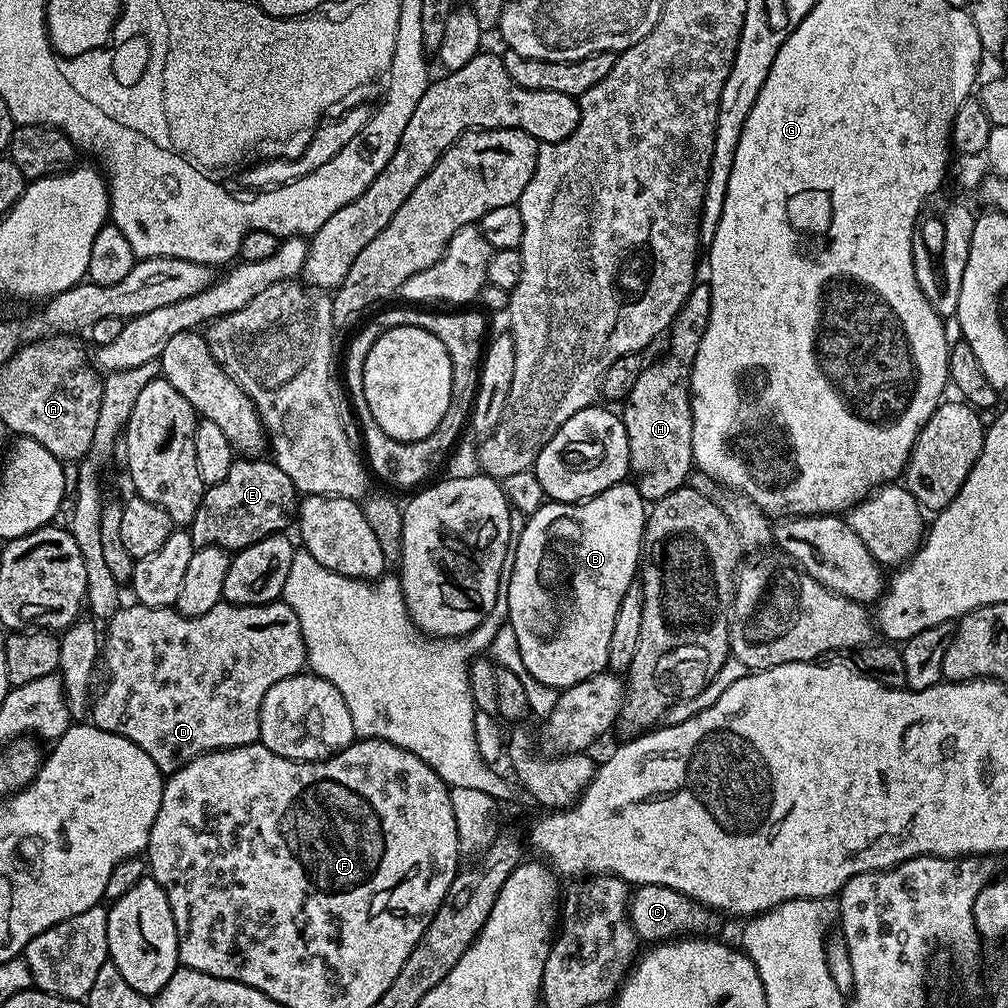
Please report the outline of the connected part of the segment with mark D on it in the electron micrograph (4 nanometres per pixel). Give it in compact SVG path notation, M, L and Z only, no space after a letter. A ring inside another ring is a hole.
M135 602L130 606L121 606L108 621L102 636L102 664L108 667L108 681L104 684L104 689L91 701L90 720L97 728L107 732L117 732L122 738L130 738L158 766L158 770L165 774L177 772L186 762L198 758L203 752L217 752L223 748L237 748L247 744L255 744L260 738L260 711L262 710L262 698L266 698L266 690L274 686L282 678L299 676L306 668L306 653L304 650L304 639L302 638L302 626L298 626L298 614L290 610L290 606L283 602L273 602L270 604L230 604L221 602L206 610L206 614L197 616L183 616L171 608L151 608L145 604Z

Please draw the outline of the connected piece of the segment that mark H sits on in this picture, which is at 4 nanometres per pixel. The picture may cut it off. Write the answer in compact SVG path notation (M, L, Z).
M707 282L693 287L680 313L672 321L668 356L662 357L657 364L649 363L644 367L642 374L638 374L638 382L634 382L634 390L630 390L628 399L622 404L630 476L640 491L640 497L646 502L655 502L666 498L666 494L674 494L674 490L689 483L694 472L690 369L696 357L696 347L710 322L711 297L712 287Z

